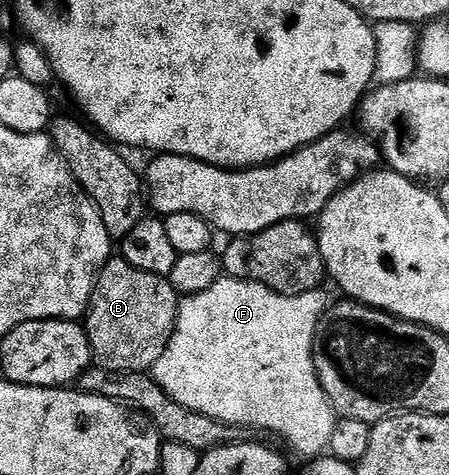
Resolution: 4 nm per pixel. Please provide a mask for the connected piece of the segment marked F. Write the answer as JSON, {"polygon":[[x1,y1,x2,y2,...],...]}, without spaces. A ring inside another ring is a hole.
{"polygon":[[222,275,221,279,215,282,215,286,207,286,207,290,203,290,203,294,184,297,178,303,175,330,171,334,163,354,159,354,159,362,155,362,155,366,151,370,153,381,171,399,179,402,179,406,187,406,187,410,207,414,207,418,215,418,219,422,240,426,242,429,244,429,243,427,262,428,265,432,274,432,275,435,282,436,295,451,302,452,305,458,320,457,328,449,331,434,335,430,339,419,319,382,315,362,313,361,313,339,317,333,321,317,324,316,326,308,330,307,331,304,331,300,328,300,323,293,324,291,318,290,307,294,299,294,298,296,284,296,267,286,256,284,254,280,237,280,234,276]]}

